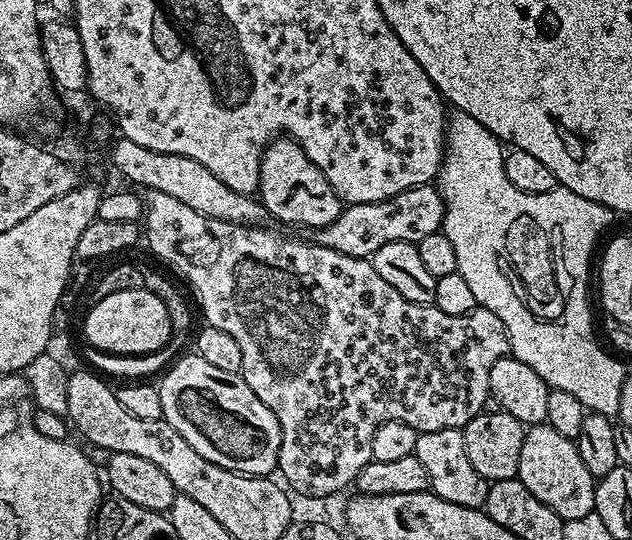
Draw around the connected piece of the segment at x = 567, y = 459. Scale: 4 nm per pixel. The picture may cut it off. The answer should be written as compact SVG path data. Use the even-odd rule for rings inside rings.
M532 425L524 432L517 479L529 487L529 491L537 495L545 507L557 511L563 522L582 518L595 511L596 477L589 467L585 467L578 444L572 438L561 435L561 431L551 425Z

